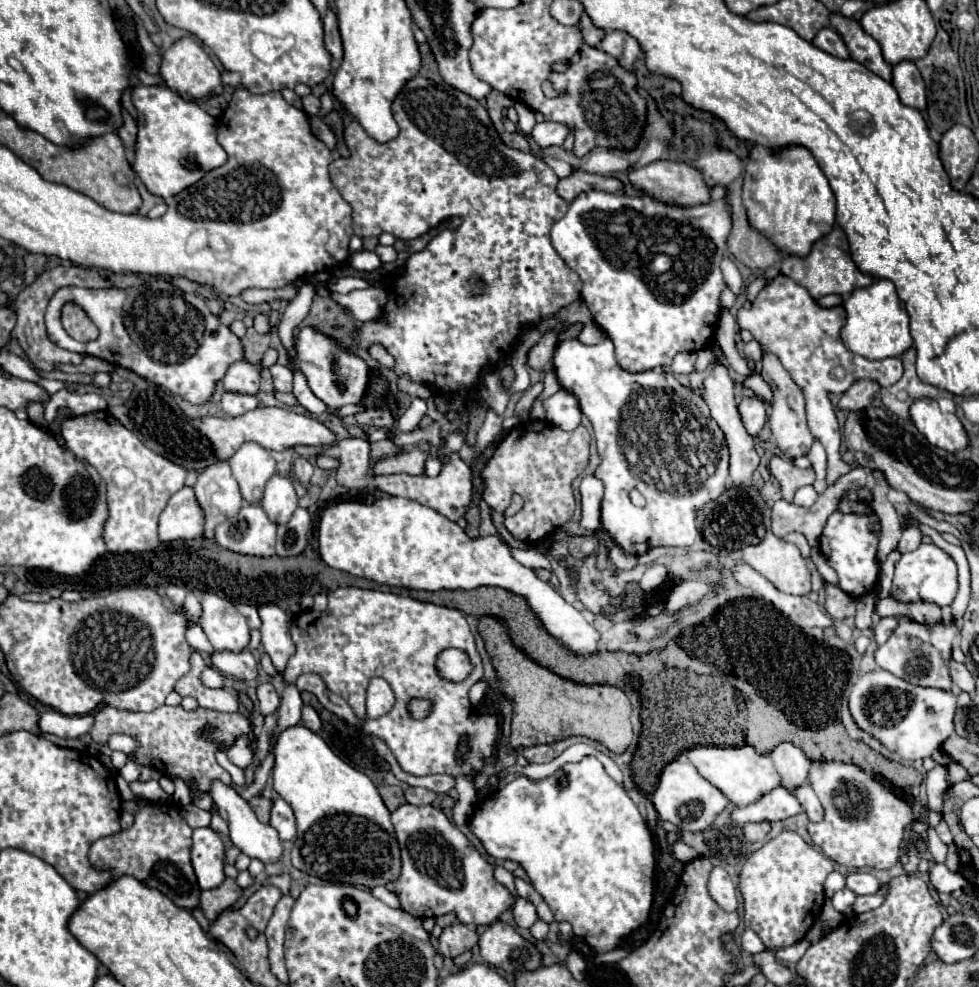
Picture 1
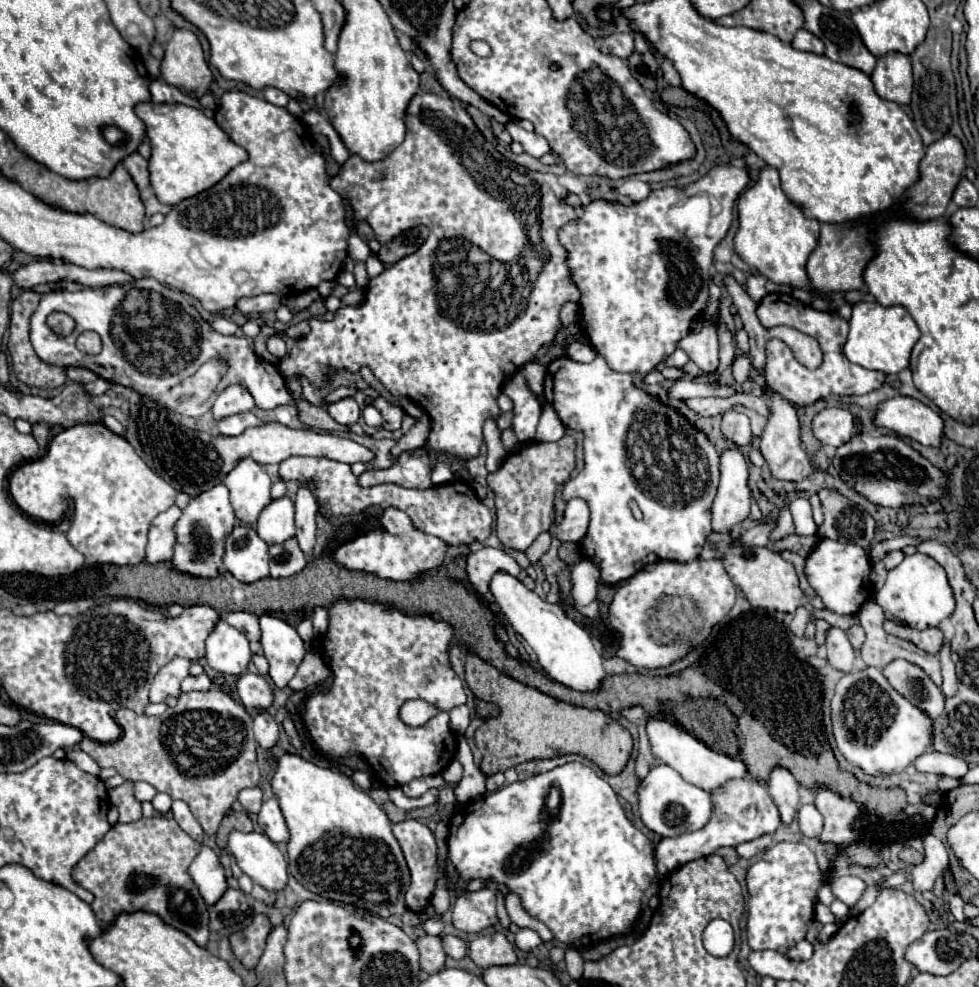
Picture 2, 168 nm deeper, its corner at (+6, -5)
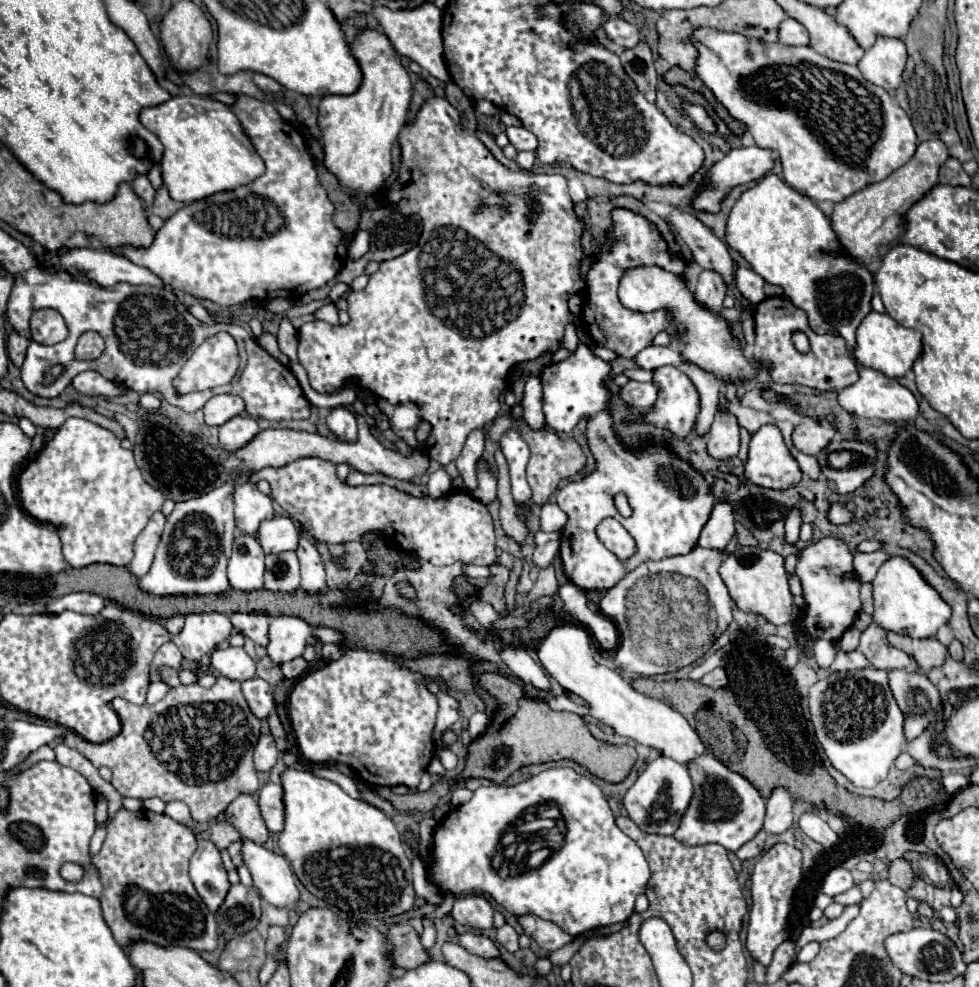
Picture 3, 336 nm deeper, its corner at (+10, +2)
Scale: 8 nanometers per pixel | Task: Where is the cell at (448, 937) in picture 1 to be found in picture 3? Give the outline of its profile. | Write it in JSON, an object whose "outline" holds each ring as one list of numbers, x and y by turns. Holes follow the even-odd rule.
{"outline":[[394,924,386,934,396,948,394,950,396,966,412,970,428,962,428,950,422,946,418,932,410,924]]}

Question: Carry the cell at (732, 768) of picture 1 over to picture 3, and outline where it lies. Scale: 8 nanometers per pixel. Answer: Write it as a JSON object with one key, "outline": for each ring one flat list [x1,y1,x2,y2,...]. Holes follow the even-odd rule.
{"outline":[[562,624,562,626,554,626,540,640,536,652,538,652,540,664,554,680,558,680,562,688,584,698,590,704,590,714,596,720,612,726,620,736,628,736,640,742,642,746,650,746,660,754,680,762,682,766,688,766,694,758,708,754,706,744,700,740,696,730,686,722,682,714,678,714,676,710,672,710,668,704,660,700,654,700,650,696,636,692,630,686,630,682,626,682,620,674,616,674,606,666,600,666,592,658,592,648,594,646,586,630,574,624,572,626]]}

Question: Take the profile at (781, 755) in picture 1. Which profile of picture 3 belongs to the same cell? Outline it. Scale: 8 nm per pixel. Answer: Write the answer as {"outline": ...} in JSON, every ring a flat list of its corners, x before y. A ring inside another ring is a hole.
{"outline":[[778,786,772,790,770,798,766,800,766,820,764,820,764,830,768,834,778,834,792,826,792,804,794,798,788,788]]}

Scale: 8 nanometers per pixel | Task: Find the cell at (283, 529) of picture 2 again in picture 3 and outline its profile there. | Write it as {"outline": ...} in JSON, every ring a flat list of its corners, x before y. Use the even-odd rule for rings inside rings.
{"outline":[[276,514,270,520,264,520,258,528,258,540,266,554,278,554,286,550,296,550,298,546,298,528,290,516]]}

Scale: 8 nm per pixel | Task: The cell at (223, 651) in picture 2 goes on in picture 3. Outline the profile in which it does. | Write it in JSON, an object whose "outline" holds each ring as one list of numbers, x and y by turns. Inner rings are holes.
{"outline":[[226,646,226,648,214,648,210,652,212,666,230,680,248,680,256,674,256,662,244,652,242,646]]}

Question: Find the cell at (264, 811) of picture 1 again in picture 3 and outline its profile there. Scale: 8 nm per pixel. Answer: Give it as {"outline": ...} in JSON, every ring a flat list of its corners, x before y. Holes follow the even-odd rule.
{"outline":[[218,818,216,822,212,822,212,824,208,826,208,830,200,832,198,838,210,840,218,850,224,850,224,848,228,848,232,842,236,842,236,840,240,838,240,832,238,832,228,820]]}

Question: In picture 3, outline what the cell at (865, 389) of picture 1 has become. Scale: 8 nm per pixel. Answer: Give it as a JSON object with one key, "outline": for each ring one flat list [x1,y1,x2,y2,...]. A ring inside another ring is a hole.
{"outline":[[804,416,804,420,796,426,792,440,794,446,806,454,818,454,824,450,836,434,836,426,828,420,820,420,816,416]]}

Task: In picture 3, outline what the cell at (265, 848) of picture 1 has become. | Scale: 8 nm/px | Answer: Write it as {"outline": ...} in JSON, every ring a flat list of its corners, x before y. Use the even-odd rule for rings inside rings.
{"outline":[[242,840,242,858,264,900,282,908,296,906,298,888,294,882,294,872,282,854,270,852,252,840]]}

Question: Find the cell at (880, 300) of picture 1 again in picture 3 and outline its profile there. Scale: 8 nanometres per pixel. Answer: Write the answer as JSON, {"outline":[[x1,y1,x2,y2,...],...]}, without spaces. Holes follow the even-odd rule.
{"outline":[[872,310,866,314,866,318,862,320,862,324,856,330,854,358,862,366,878,370,888,378,904,376,912,368,914,360,920,356,920,350,922,350,922,334,918,330,904,328,900,322,896,322,888,314,880,314,880,312]]}

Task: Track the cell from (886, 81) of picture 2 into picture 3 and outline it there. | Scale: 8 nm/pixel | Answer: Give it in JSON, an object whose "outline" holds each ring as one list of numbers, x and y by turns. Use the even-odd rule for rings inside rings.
{"outline":[[878,38,872,48,866,50,858,62,862,76,880,88,896,90,902,84,902,72,906,66,906,46,898,38]]}

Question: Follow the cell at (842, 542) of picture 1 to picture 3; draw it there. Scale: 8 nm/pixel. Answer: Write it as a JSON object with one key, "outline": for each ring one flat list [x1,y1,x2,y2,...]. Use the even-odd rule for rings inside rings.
{"outline":[[822,538,818,542,810,542,798,556,796,564,796,574,802,582,804,588,804,618,802,618,802,628,798,624,796,636,808,634,812,640,816,638,826,638,830,642,838,640,846,628,852,626,854,616,860,610,860,582,858,578,844,578,846,574,854,574,854,552,848,548,844,540,838,538]]}

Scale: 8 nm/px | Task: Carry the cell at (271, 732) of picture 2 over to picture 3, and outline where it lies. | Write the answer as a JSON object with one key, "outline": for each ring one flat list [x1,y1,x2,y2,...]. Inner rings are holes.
{"outline":[[270,732,268,734,262,734,260,740,258,740,258,744,256,744,256,750,254,750,256,770,258,772,270,770,276,764,276,758,278,758,278,748,276,748,274,736]]}

